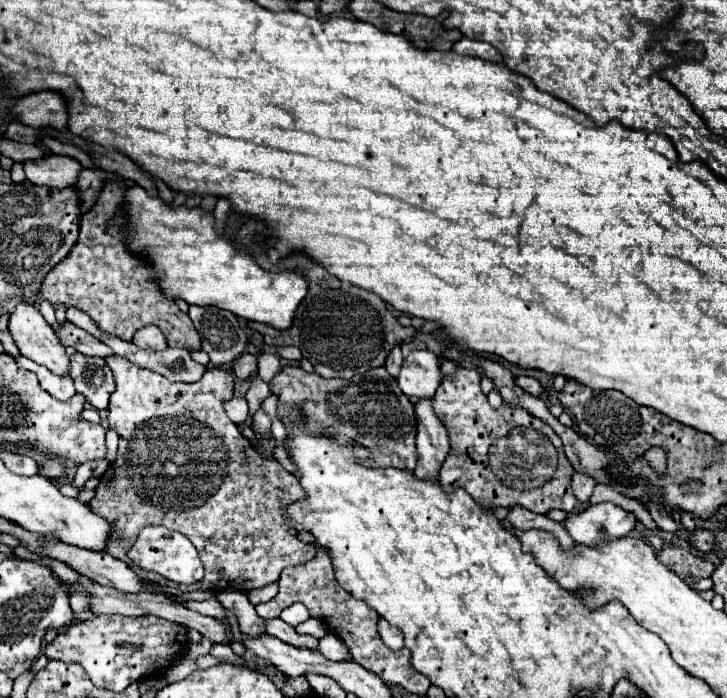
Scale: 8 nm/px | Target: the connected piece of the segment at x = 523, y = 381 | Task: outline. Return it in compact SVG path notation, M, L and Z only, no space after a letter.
M517 376L515 378L515 384L521 386L525 392L529 392L533 396L539 396L541 394L541 384L535 378L531 378L531 376Z

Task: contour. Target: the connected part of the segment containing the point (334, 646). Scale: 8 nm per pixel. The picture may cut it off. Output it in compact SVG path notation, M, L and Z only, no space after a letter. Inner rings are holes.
M327 632L325 638L319 640L319 652L327 660L333 660L333 662L347 662L347 660L351 660L351 654L349 654L345 642L341 638L337 638L335 634L331 634L331 632Z

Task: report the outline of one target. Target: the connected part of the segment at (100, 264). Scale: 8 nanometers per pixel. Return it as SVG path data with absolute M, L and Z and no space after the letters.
M123 182L105 184L97 204L81 218L79 240L73 246L71 254L47 274L41 286L41 296L43 300L49 300L53 308L63 304L65 308L87 312L101 330L121 340L131 340L139 328L155 324L165 334L171 348L185 348L191 352L201 350L199 334L193 328L193 322L177 308L173 300L161 294L157 282L149 280L149 276L153 276L151 266L125 248L125 188L127 186Z

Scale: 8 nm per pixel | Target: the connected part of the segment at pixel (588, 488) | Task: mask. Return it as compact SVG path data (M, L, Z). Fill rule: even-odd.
M575 472L575 474L573 474L573 492L575 492L575 498L581 500L581 502L589 502L589 496L591 496L595 484L597 484L597 482L595 482L591 476Z

